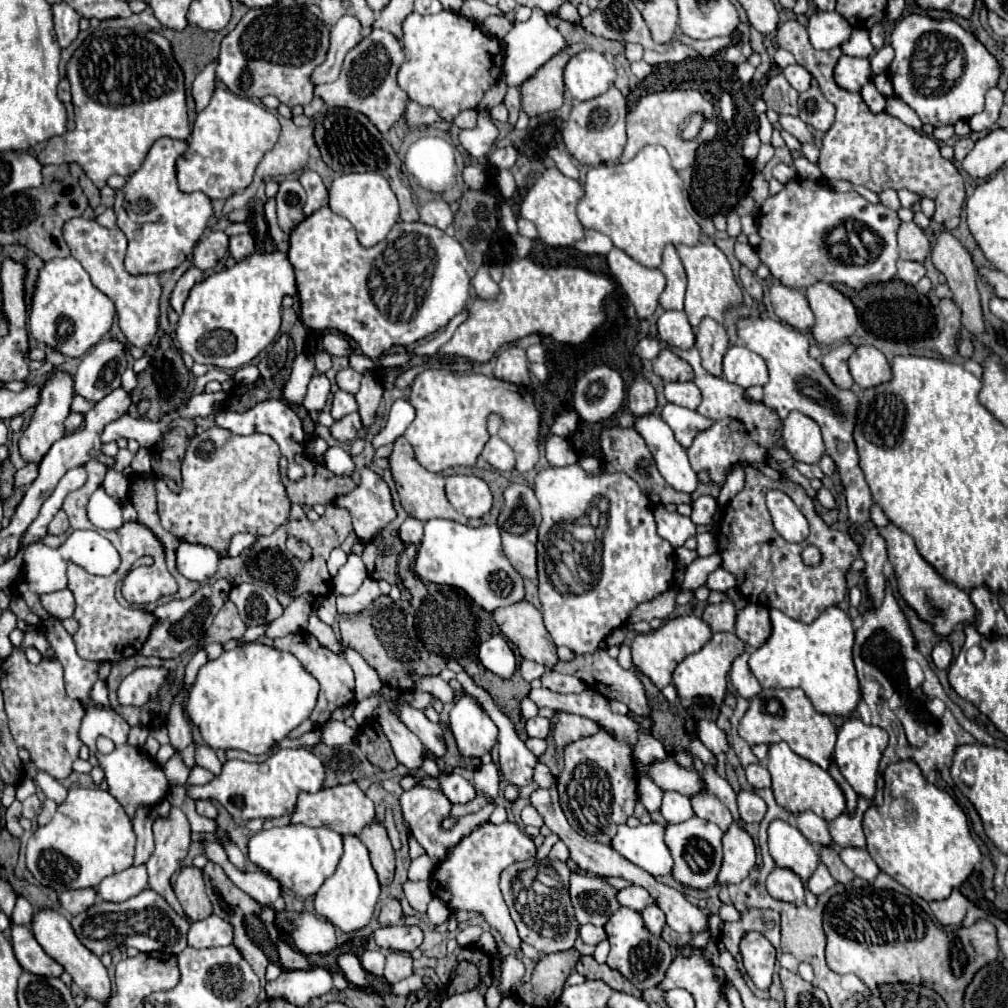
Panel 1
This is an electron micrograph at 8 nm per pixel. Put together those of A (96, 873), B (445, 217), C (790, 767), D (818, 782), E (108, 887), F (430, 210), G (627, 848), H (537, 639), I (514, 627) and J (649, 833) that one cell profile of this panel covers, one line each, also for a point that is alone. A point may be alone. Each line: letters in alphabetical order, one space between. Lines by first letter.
A
B F
C D
E
G J
H I

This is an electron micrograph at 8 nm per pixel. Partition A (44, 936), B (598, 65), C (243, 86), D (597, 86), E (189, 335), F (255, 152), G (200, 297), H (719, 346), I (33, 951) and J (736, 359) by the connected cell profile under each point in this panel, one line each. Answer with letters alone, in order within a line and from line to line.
A
B D
C
E G
F
H
I
J

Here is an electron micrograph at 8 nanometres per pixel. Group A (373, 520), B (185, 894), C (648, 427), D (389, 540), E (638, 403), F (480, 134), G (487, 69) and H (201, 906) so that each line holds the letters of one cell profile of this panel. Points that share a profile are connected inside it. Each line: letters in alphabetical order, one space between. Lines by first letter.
A
B H
C
D
E
F
G

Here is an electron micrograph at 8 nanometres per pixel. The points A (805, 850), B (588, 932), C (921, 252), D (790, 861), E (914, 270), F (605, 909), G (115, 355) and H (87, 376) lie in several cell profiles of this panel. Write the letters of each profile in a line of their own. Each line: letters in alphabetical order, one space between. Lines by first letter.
A D
B
C
E
F
G H

